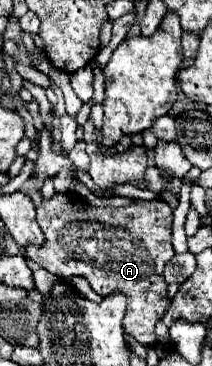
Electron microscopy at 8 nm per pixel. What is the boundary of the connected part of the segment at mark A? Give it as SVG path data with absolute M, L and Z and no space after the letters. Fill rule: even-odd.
M55 193L53 199L39 203L39 213L37 213L37 221L47 241L39 249L31 245L25 257L39 263L57 277L75 277L75 275L85 277L91 289L99 295L111 295L115 291L123 293L127 297L127 311L123 321L125 331L143 345L153 345L157 343L155 325L159 319L163 319L163 315L171 305L167 297L167 283L163 279L163 267L175 255L171 247L171 219L173 219L171 207L163 200L137 199L130 207L113 209L113 207L89 207L81 199L77 199L75 193Z

